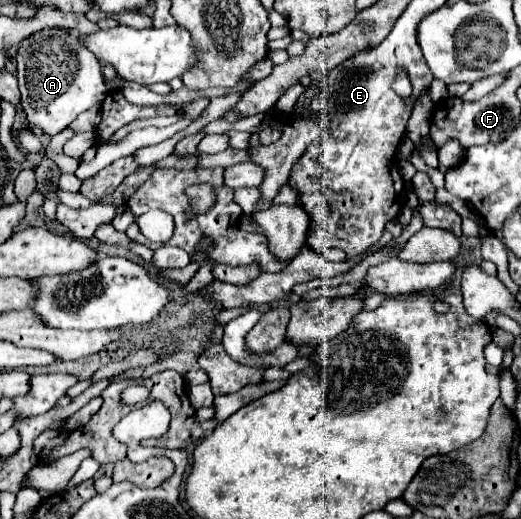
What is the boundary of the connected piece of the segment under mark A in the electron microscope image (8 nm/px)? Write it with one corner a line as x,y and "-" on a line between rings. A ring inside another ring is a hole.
44,29
20,41
16,61
18,61
18,85
22,93
22,103
20,103
22,111
26,113
28,125
32,129
40,129
40,133
44,133
46,137
62,133
82,111
100,105
108,93
100,73
98,59
88,49
82,49
82,45
78,45
76,33
68,33
66,29

